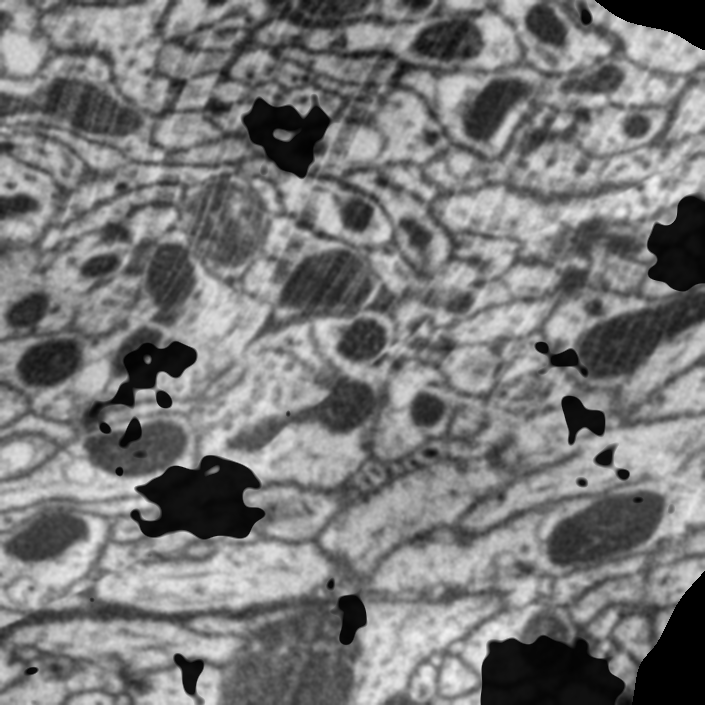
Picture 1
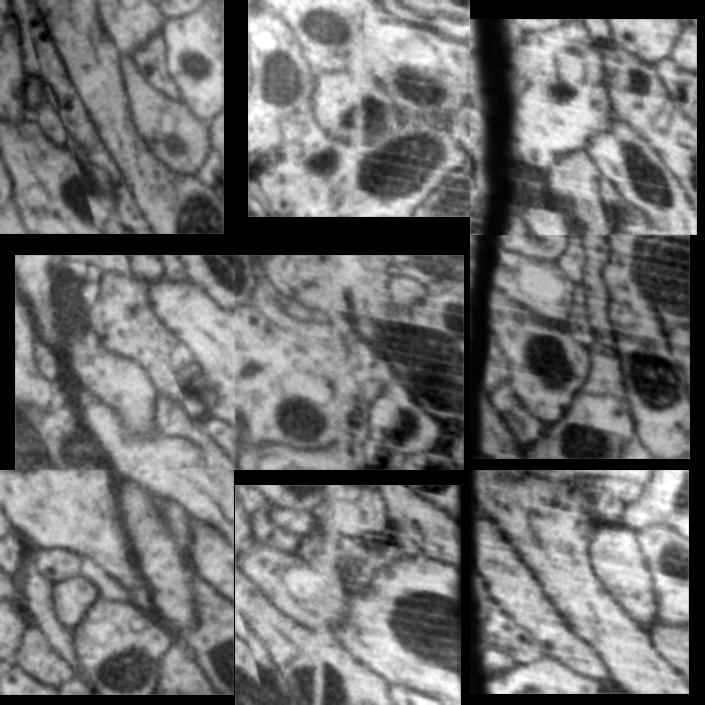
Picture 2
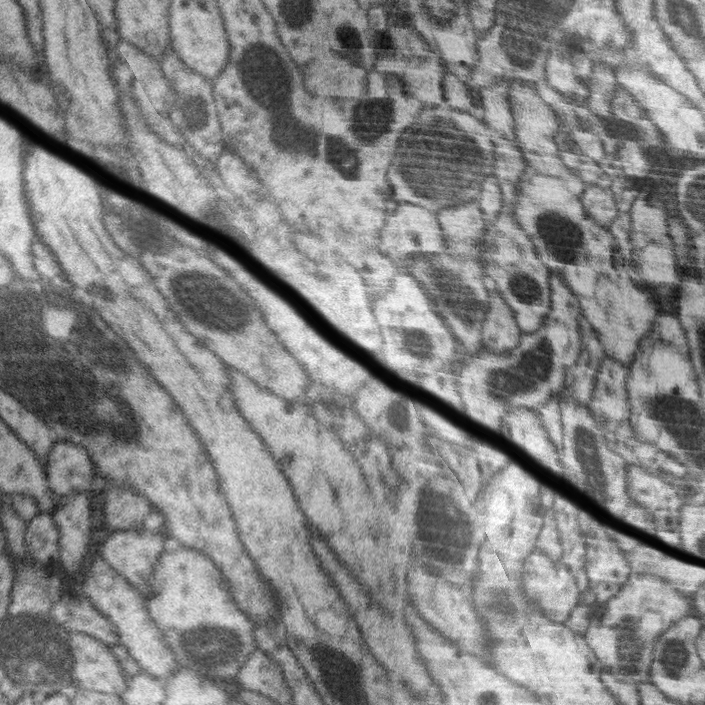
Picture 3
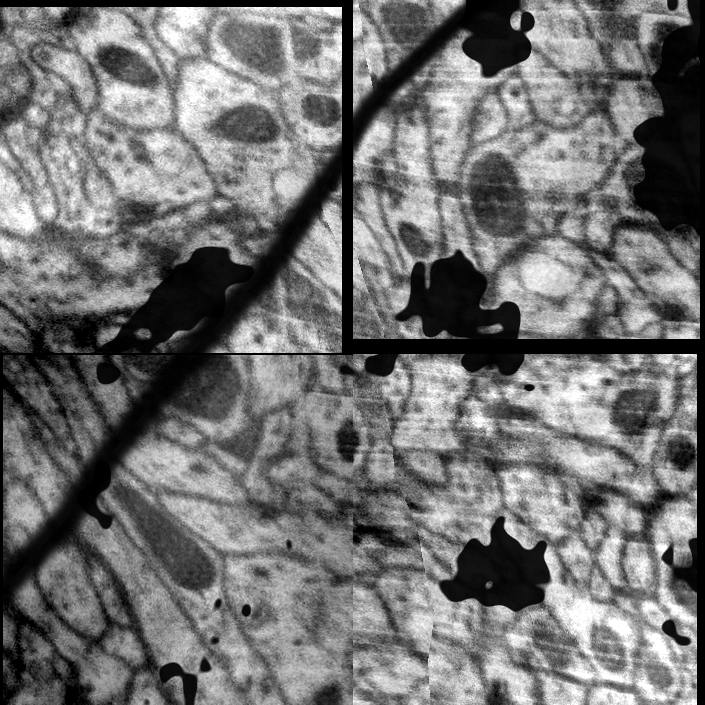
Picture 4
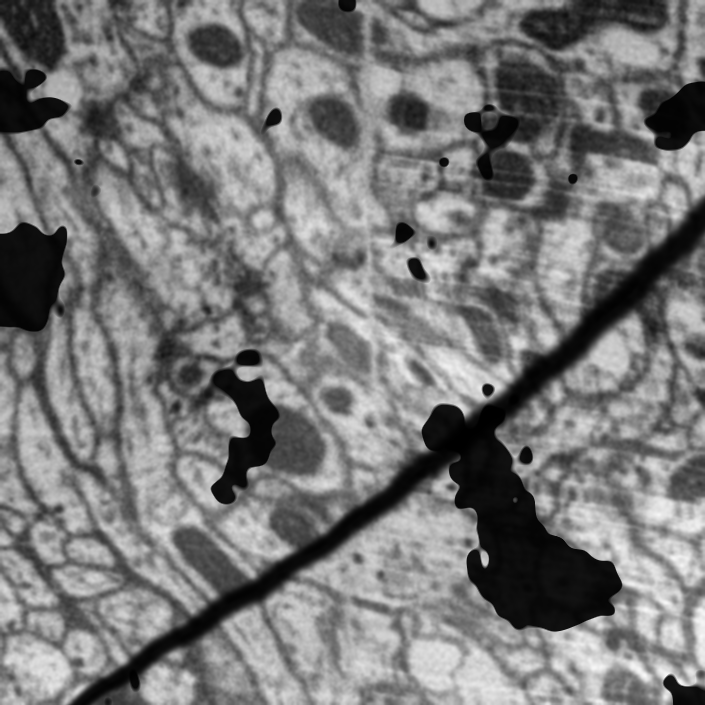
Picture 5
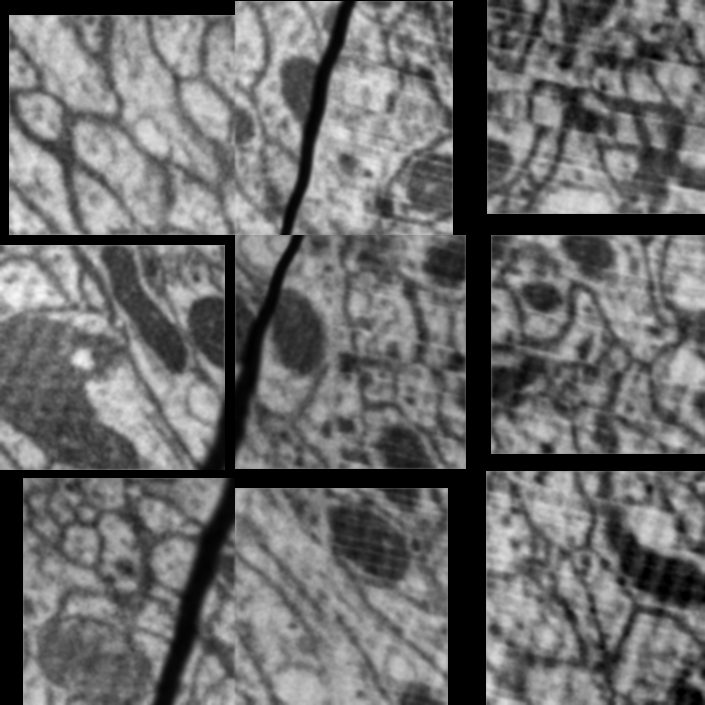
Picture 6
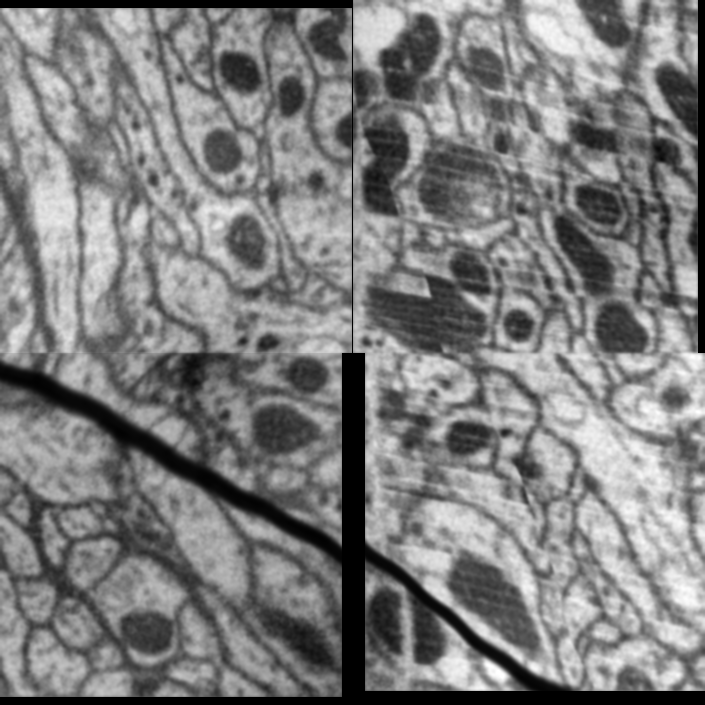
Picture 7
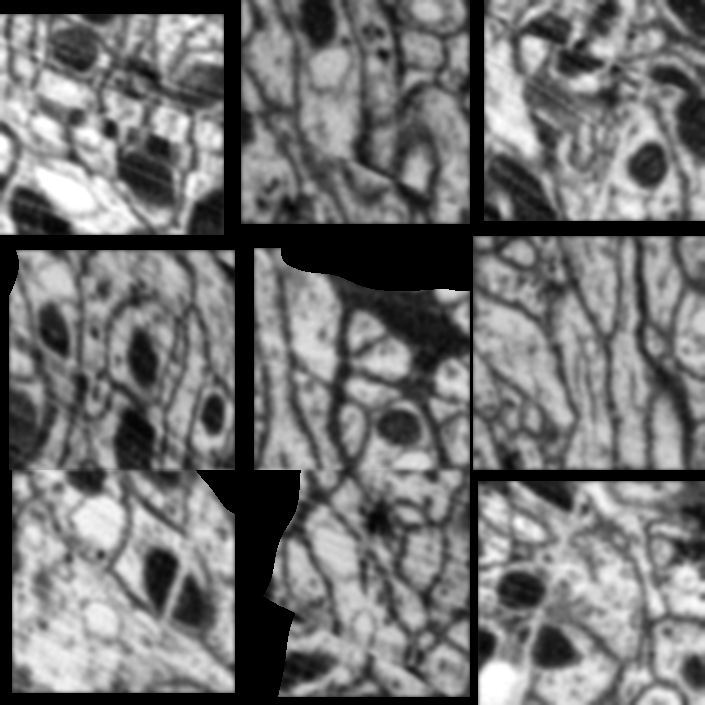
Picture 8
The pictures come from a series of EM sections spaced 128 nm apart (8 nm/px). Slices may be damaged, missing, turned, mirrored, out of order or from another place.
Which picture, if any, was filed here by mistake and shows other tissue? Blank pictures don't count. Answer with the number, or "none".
none

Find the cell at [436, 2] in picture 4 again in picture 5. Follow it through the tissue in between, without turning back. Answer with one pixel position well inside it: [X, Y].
[590, 97]

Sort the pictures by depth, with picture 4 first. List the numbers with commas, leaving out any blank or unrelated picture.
4, 5, 8, 7, 2, 1, 3, 6

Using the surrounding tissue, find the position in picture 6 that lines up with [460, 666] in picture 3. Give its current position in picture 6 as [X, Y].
[402, 653]

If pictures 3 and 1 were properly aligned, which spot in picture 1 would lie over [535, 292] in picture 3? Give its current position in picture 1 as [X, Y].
[363, 200]

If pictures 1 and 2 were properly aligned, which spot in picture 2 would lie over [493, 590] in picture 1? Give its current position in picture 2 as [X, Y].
[172, 606]

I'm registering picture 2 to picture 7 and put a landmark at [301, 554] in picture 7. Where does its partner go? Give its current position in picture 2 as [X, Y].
[250, 616]

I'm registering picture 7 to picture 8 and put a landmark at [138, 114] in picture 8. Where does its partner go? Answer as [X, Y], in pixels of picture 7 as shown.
[508, 141]

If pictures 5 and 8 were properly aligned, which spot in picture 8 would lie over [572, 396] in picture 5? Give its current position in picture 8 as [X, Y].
[184, 307]

